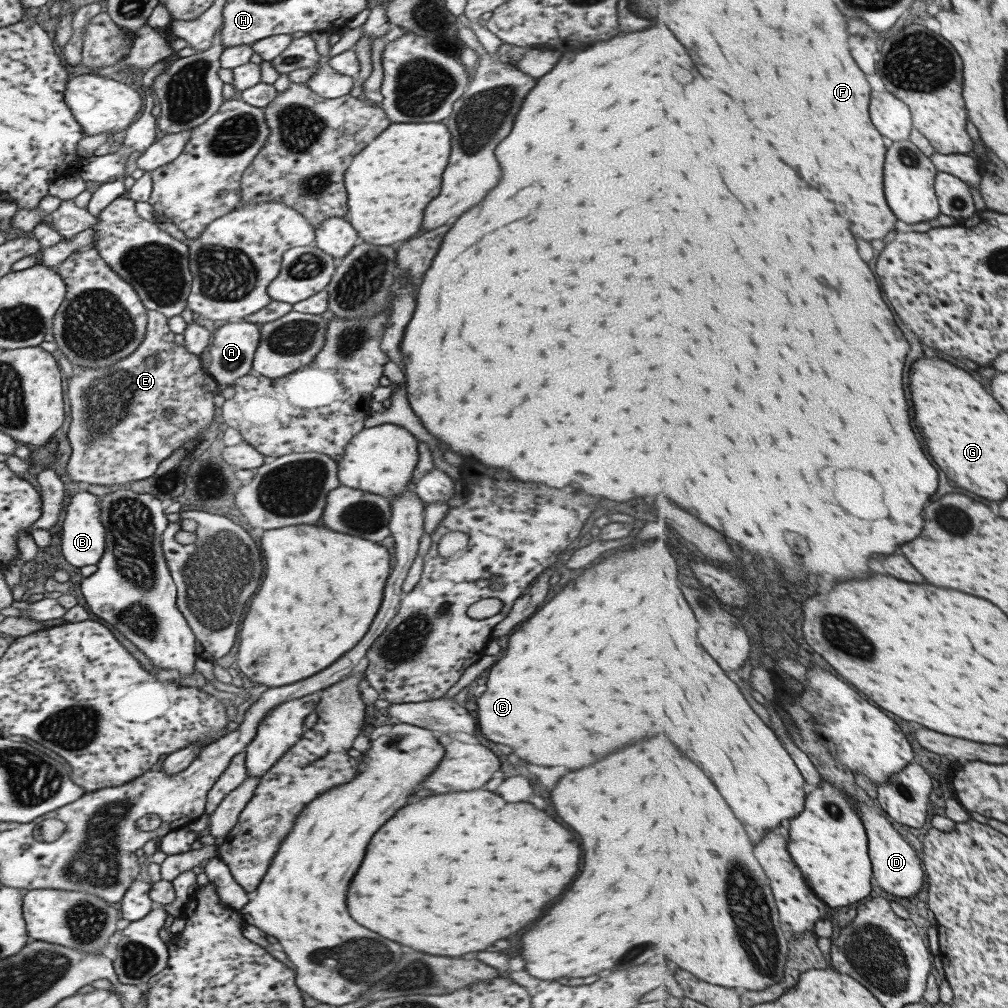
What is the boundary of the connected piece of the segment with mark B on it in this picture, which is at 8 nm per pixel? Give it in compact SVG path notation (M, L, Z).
M78 492L69 499L65 507L65 517L61 528L60 551L63 558L71 564L80 568L96 564L101 558L105 548L105 531L99 520L100 506L99 496L88 492Z

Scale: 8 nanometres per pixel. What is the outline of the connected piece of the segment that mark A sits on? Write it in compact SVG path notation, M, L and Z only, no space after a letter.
M231 320L219 326L213 332L209 343L210 364L206 368L207 374L213 377L219 391L232 386L235 379L247 374L252 366L252 358L259 342L259 325L243 320Z

